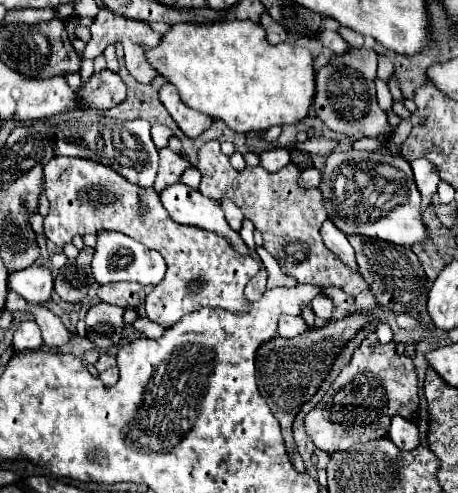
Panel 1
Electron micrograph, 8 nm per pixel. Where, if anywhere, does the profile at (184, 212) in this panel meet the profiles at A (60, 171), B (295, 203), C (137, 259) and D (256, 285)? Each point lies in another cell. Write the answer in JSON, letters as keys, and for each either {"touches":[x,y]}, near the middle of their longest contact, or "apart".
{"A":{"touches":[200,227]},"B":{"touches":[208,196]},"C":"apart","D":"apart"}

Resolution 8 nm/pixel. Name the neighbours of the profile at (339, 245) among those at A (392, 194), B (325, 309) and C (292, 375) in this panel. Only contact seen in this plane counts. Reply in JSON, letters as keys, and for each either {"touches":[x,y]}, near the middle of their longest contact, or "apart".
{"A":{"touches":[337,227]},"B":"apart","C":"apart"}

